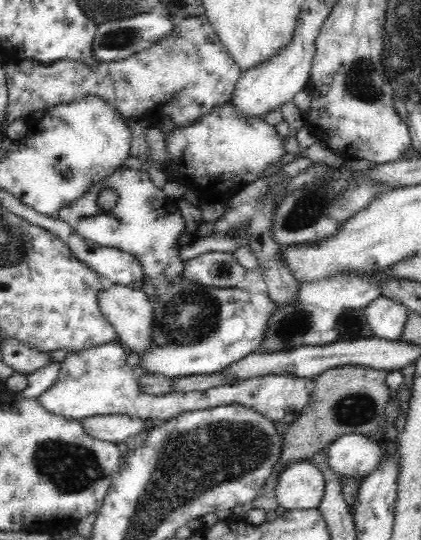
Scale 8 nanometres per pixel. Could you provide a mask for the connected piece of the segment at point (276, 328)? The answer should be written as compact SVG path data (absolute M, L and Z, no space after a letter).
M355 274L335 275L328 279L304 280L298 284L295 299L289 303L273 301L273 309L263 328L258 353L281 353L298 349L298 346L328 345L339 341L336 332L337 318L346 310L365 309L380 298L381 284L373 278Z

